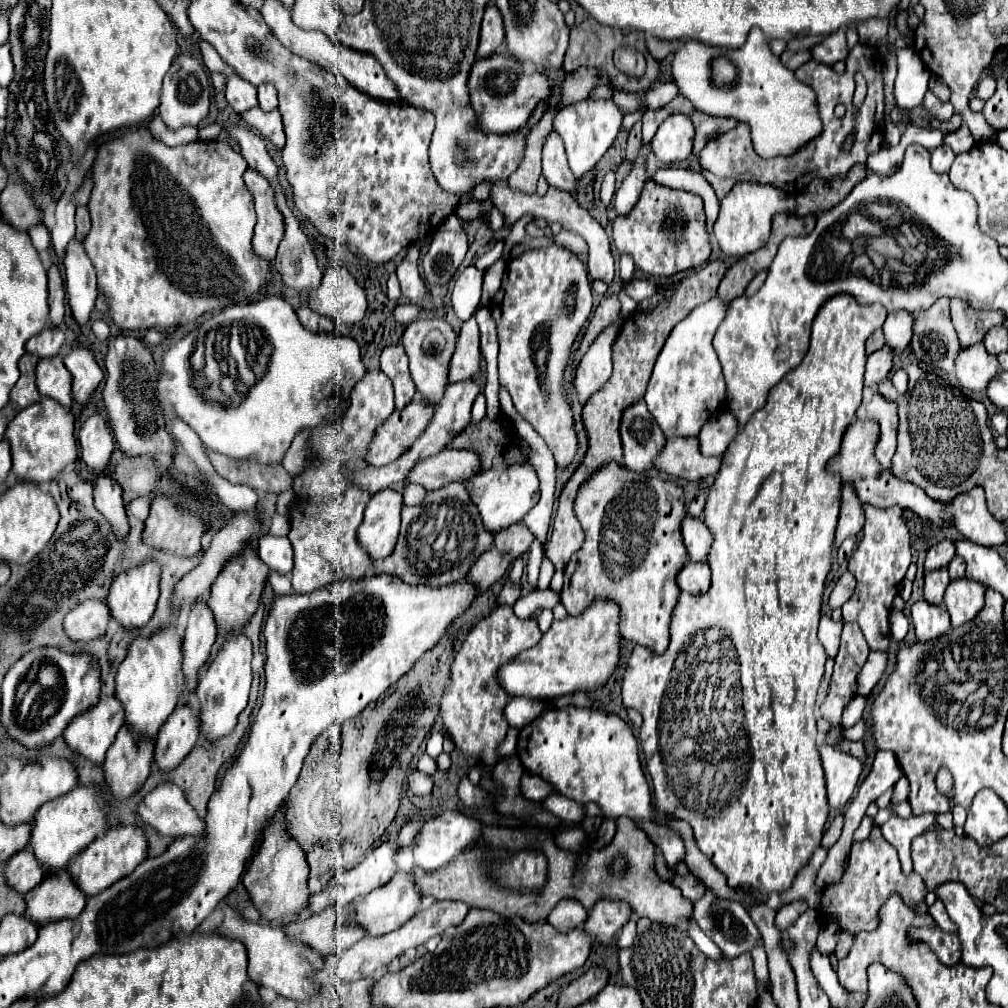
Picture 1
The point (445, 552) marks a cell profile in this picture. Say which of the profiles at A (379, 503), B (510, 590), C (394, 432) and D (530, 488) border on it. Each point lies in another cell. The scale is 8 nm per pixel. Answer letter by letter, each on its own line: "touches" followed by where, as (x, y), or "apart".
A: touches (396, 540)
B: apart
C: apart
D: touches (477, 510)

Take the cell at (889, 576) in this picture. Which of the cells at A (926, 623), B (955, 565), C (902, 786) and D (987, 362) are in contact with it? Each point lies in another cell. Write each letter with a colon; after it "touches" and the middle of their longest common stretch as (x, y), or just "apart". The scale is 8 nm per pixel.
A: apart
B: apart
C: apart
D: apart

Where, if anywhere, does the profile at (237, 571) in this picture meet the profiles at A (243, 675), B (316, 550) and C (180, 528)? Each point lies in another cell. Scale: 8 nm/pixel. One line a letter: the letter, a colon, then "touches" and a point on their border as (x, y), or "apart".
A: touches (234, 630)
B: apart
C: apart

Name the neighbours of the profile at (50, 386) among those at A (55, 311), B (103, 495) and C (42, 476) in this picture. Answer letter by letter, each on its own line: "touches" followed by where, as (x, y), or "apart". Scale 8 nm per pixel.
A: apart
B: apart
C: touches (56, 401)

